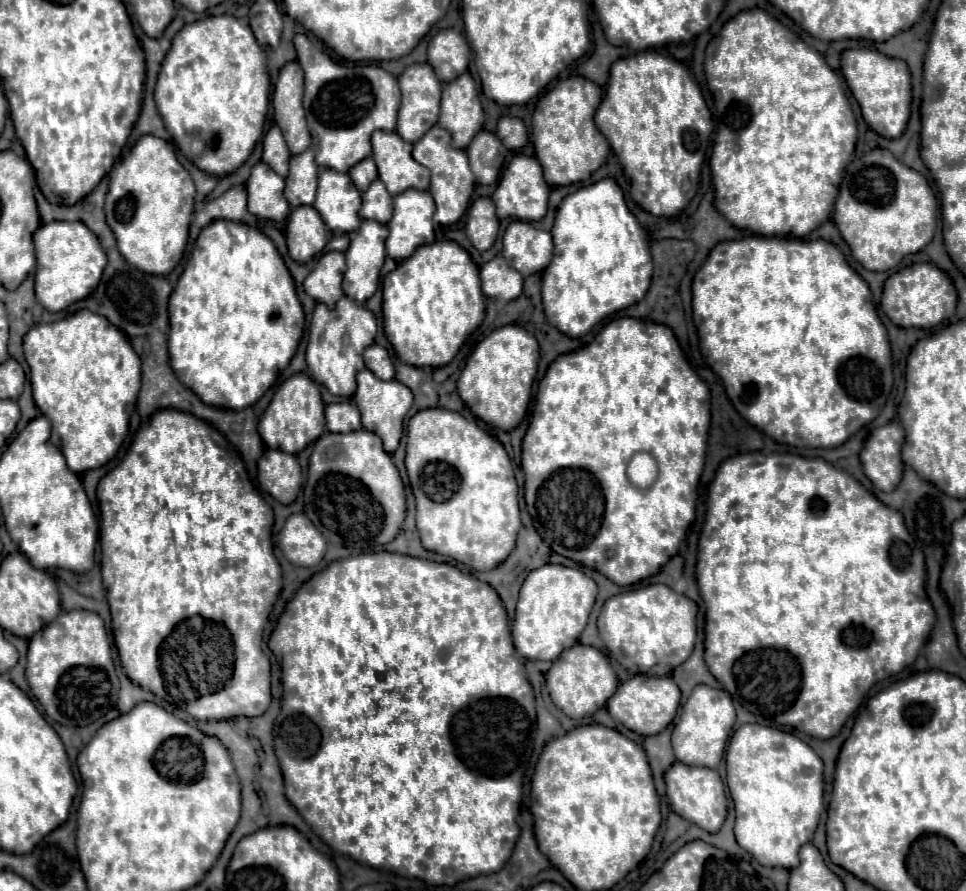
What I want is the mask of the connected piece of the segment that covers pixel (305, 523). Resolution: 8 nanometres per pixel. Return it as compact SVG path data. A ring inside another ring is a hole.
M292 514L278 534L282 554L296 566L316 566L326 554L326 540L306 514Z

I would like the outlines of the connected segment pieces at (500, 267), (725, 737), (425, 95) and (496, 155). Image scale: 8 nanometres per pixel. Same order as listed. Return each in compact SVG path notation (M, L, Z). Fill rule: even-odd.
M502 256L492 258L480 268L480 278L482 278L482 290L488 298L496 300L516 300L522 294L522 274L518 274L512 266Z
M696 686L682 706L680 722L674 726L672 732L672 748L676 760L690 764L690 766L706 766L706 768L718 768L726 744L730 740L732 726L736 722L736 710L732 704L732 698L726 690L714 690L710 686Z
M412 64L408 66L400 78L400 90L402 90L402 104L398 112L398 128L396 132L406 140L406 142L416 142L438 122L438 108L440 108L440 94L442 94L442 84L438 82L434 70L430 70L430 64Z
M480 130L474 136L474 142L470 142L470 146L466 148L466 154L478 182L494 184L500 176L508 150L502 146L502 142L498 142L496 134L488 130Z

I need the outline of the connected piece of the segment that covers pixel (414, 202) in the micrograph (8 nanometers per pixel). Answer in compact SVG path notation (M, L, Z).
M406 190L394 198L394 216L388 222L390 236L386 240L386 252L394 260L406 260L418 246L434 242L434 228L432 228L432 214L434 214L434 198L430 192L420 190Z

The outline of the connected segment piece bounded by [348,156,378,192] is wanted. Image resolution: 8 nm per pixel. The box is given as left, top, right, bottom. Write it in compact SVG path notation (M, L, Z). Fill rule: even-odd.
M370 156L364 158L362 162L358 162L356 166L352 166L348 174L360 192L364 192L370 186L370 182L374 182L378 178L378 170L376 170L374 160Z

